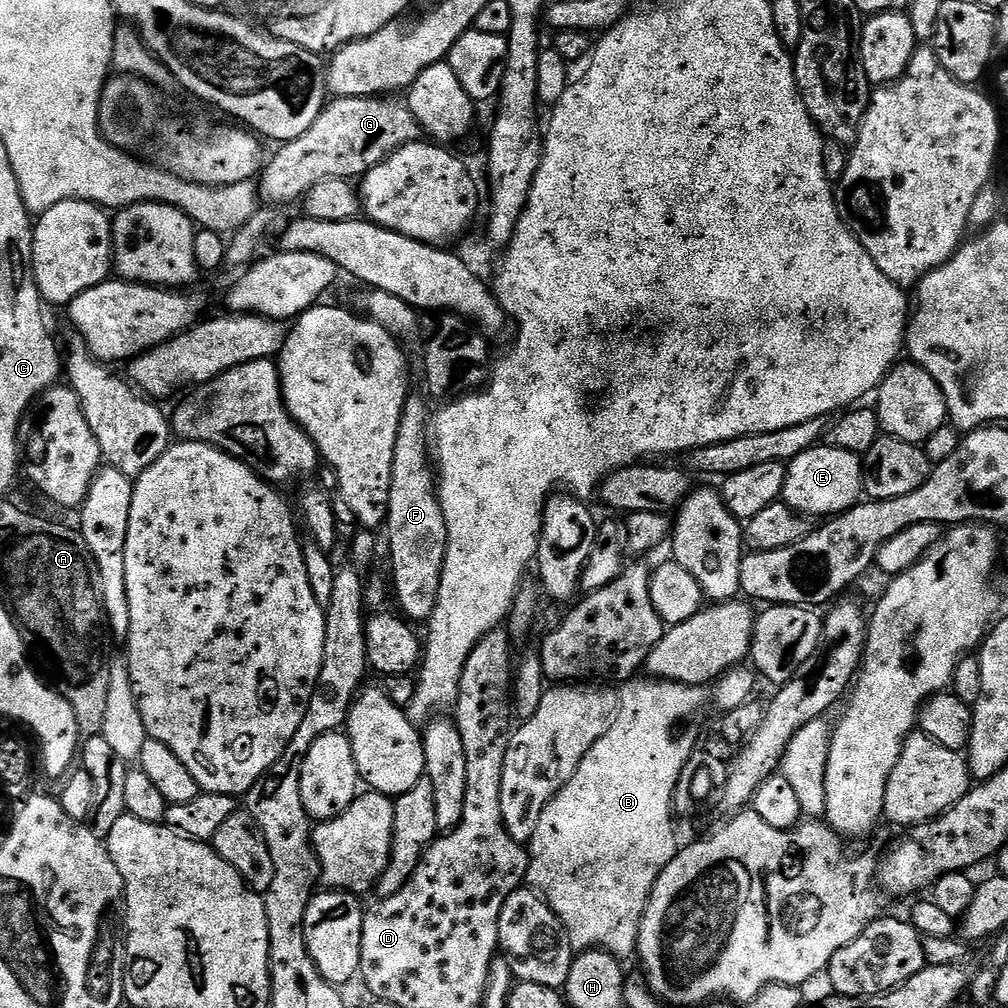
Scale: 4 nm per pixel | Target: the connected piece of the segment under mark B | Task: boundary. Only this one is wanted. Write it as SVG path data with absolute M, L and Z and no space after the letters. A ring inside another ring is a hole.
M633 678L619 689L619 708L616 716L612 720L612 725L598 738L589 748L589 752L581 760L577 772L560 790L549 804L542 810L541 817L538 818L537 829L534 830L530 841L530 859L528 861L527 883L541 894L544 900L552 908L554 914L565 927L566 934L569 935L570 946L576 954L586 952L590 948L602 948L612 956L627 958L637 955L636 943L640 933L640 923L644 917L644 911L648 905L648 896L652 893L652 888L658 882L662 870L675 858L678 851L676 844L676 824L672 821L674 817L674 801L676 798L676 787L680 781L682 770L687 766L689 760L694 755L692 740L688 736L676 736L676 727L683 720L691 718L695 712L700 712L704 708L704 703L709 703L708 696L703 687L694 684L680 684L677 680L662 680L659 678L647 678L640 680Z

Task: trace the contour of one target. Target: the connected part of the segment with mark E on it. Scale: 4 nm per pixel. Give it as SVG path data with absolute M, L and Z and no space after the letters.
M817 446L787 461L786 467L788 473L784 479L783 503L806 516L831 518L861 503L864 466L861 457L855 452L831 446Z

